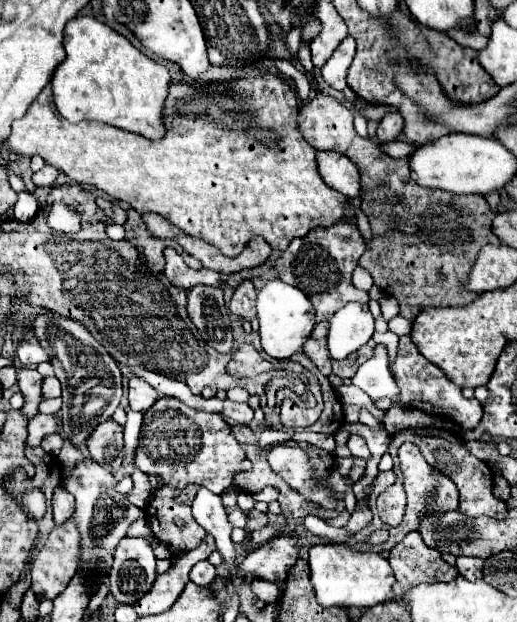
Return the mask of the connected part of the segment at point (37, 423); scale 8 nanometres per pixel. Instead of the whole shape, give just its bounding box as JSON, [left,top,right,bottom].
[27,414,57,446]

